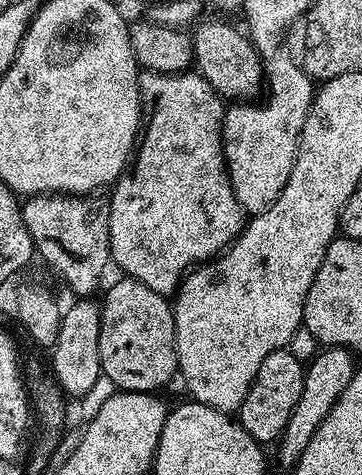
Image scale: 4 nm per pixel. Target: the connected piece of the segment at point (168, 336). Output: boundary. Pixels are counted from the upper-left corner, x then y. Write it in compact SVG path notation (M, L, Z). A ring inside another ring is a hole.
M124 276L123 281L115 281L107 289L107 294L101 297L101 339L99 340L99 350L101 351L101 367L103 368L102 376L107 377L115 385L116 390L126 391L129 393L149 393L159 391L162 385L167 385L179 372L179 360L177 359L177 347L175 346L175 310L172 302L161 296L157 291L145 287L145 283L135 281L131 277Z

